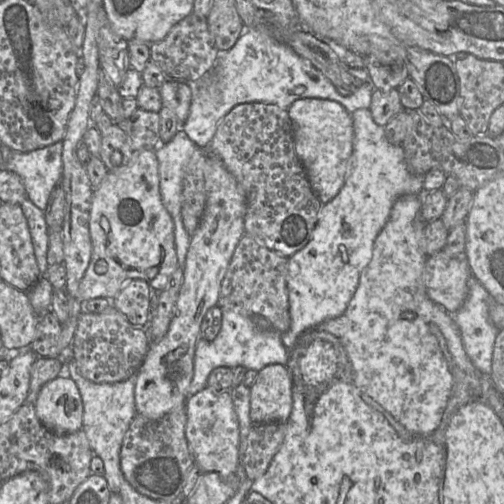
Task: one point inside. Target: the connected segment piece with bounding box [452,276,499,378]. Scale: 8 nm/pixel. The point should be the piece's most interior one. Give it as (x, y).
(478, 333)

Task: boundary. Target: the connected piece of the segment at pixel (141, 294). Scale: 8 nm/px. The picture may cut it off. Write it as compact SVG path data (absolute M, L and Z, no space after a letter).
M133 279L112 299L112 306L125 315L132 325L143 326L149 321L151 290L155 289L145 281Z

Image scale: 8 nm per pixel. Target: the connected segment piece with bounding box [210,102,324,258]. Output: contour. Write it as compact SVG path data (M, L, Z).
M263 102L236 105L219 123L210 148L244 191L246 233L258 244L287 258L303 249L324 204L312 190L295 153L288 111Z

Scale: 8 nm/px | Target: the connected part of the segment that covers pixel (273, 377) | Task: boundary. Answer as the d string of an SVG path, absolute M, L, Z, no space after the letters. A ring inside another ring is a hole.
M271 364L258 371L250 388L253 424L286 422L292 412L292 377L287 366Z

